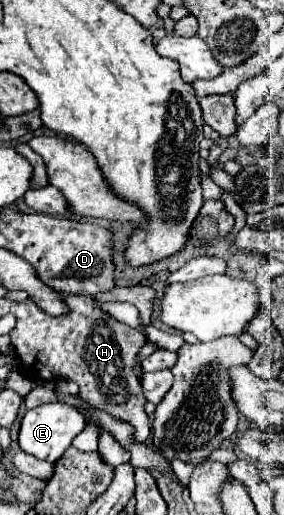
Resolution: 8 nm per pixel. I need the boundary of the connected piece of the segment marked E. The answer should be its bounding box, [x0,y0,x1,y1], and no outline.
[18,401,86,463]

